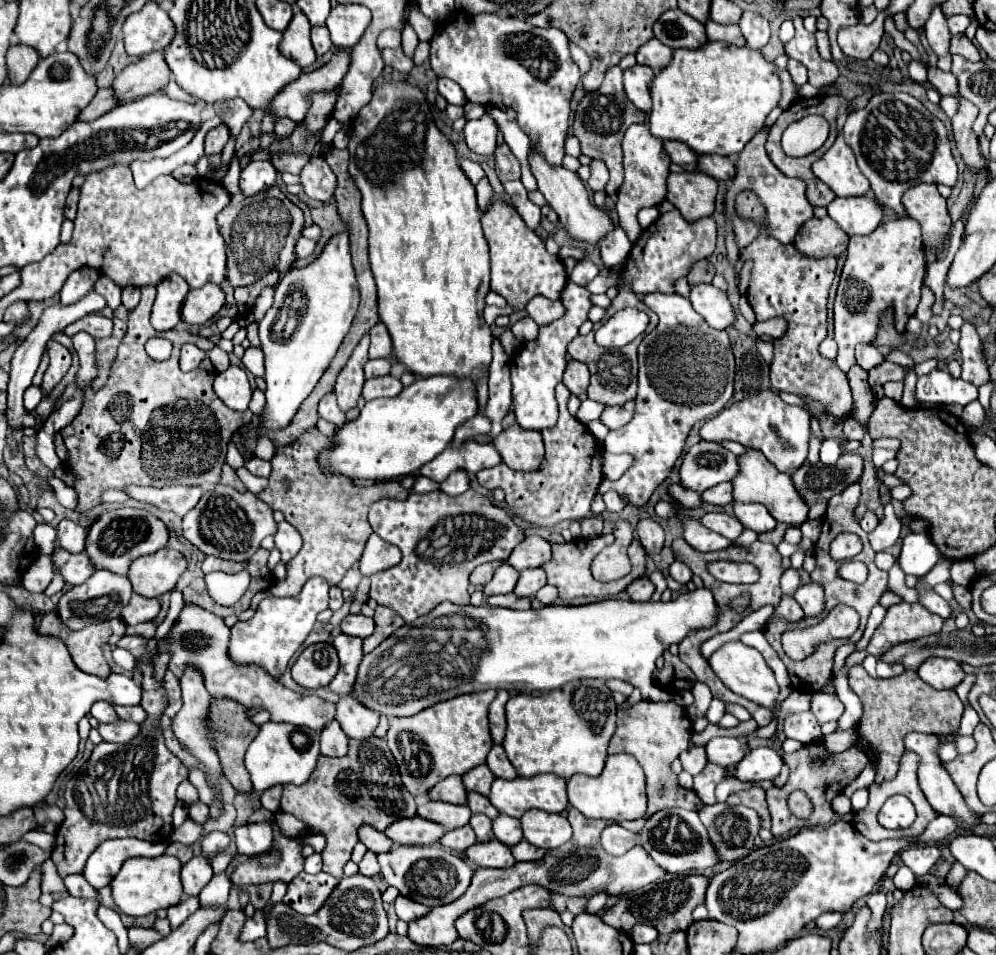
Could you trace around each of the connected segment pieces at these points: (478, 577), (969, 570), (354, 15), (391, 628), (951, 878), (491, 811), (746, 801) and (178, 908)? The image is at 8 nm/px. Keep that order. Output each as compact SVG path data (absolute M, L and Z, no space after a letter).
M491 561L491 563L479 565L477 569L473 569L469 581L471 581L473 585L485 585L485 583L493 577L493 573L495 573L495 569L497 569L499 565L503 565L503 561Z
M971 559L957 561L951 565L951 581L955 585L969 587L969 581L973 581L973 577L977 577L977 571L975 571L975 565Z
M335 5L329 13L327 27L335 47L351 49L369 27L371 13L363 5Z
M381 605L375 609L373 619L375 619L375 633L363 641L363 651L365 653L371 653L381 641L385 641L391 633L395 633L405 623L399 615L395 615L391 609L381 607Z
M955 861L955 863L951 865L951 869L949 869L949 873L947 873L945 881L949 883L949 887L957 889L957 887L959 887L959 883L963 881L963 877L965 877L965 875L967 875L967 869L965 869L959 861Z
M467 793L467 807L471 809L471 813L483 813L489 819L495 819L499 815L499 811L489 803L487 797L483 797L481 793Z
M753 785L749 789L743 791L735 791L729 795L727 799L729 805L745 805L757 811L757 815L761 817L761 827L769 829L771 827L771 817L767 811L767 803L765 803L765 789L761 789L759 785Z
M187 897L185 901L181 901L179 905L173 905L167 909L167 919L171 923L171 927L179 927L189 915L193 915L199 909L199 897Z

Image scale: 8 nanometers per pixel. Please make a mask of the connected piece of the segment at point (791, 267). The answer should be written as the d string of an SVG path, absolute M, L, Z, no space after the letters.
M749 189L737 195L737 213L761 223L761 233L753 239L751 245L739 251L741 261L753 263L747 299L755 311L756 320L767 321L771 317L785 315L787 321L785 335L773 341L775 355L771 361L771 387L817 401L829 415L841 419L847 417L853 403L847 375L835 365L833 359L827 359L819 353L819 345L827 337L827 293L835 275L837 259L809 259L803 257L793 245L783 245L773 239L763 227L765 209L761 209L757 193Z

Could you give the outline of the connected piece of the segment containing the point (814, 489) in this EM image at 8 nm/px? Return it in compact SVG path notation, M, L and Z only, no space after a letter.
M841 455L835 467L823 463L813 465L805 461L805 465L801 465L801 469L797 469L797 473L791 475L791 479L799 495L809 505L807 519L823 517L829 499L841 493L847 485L859 481L861 473L863 473L863 459L859 455Z

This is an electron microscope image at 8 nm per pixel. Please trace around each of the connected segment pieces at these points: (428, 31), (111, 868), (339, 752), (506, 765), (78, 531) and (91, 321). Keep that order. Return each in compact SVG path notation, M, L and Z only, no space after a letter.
M417 7L411 9L407 23L415 29L419 41L429 41L429 37L433 37L433 33L435 33L435 21L429 21Z
M135 837L127 839L109 839L103 841L93 855L89 855L87 865L83 869L85 879L99 890L111 883L111 879L121 869L123 861L129 857L157 857L163 855L167 849L165 843L151 843L141 841Z
M331 721L321 733L319 733L321 753L329 757L343 757L347 753L347 737L341 733L341 725L337 721Z
M493 745L493 749L489 751L487 767L493 771L495 777L501 777L501 779L515 779L517 777L517 771L511 765L511 761L507 759L505 749L501 745Z
M61 521L57 525L59 545L65 551L69 551L69 553L83 553L83 549L85 549L85 535L87 535L87 529L83 529L81 525L77 525L73 521Z
M87 315L87 317L83 317L83 319L65 327L65 333L69 337L75 335L77 331L87 331L95 339L107 339L113 333L113 321L107 319L107 317L101 317L101 315Z

